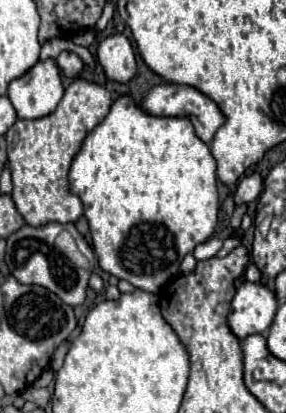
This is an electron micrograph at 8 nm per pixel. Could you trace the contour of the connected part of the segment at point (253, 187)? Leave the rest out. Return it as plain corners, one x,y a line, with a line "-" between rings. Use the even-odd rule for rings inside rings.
251,173
247,177
243,177
237,185
237,193
235,193
235,205
241,205
241,203
249,203
249,201
255,201
259,197
263,189
263,179
259,173

